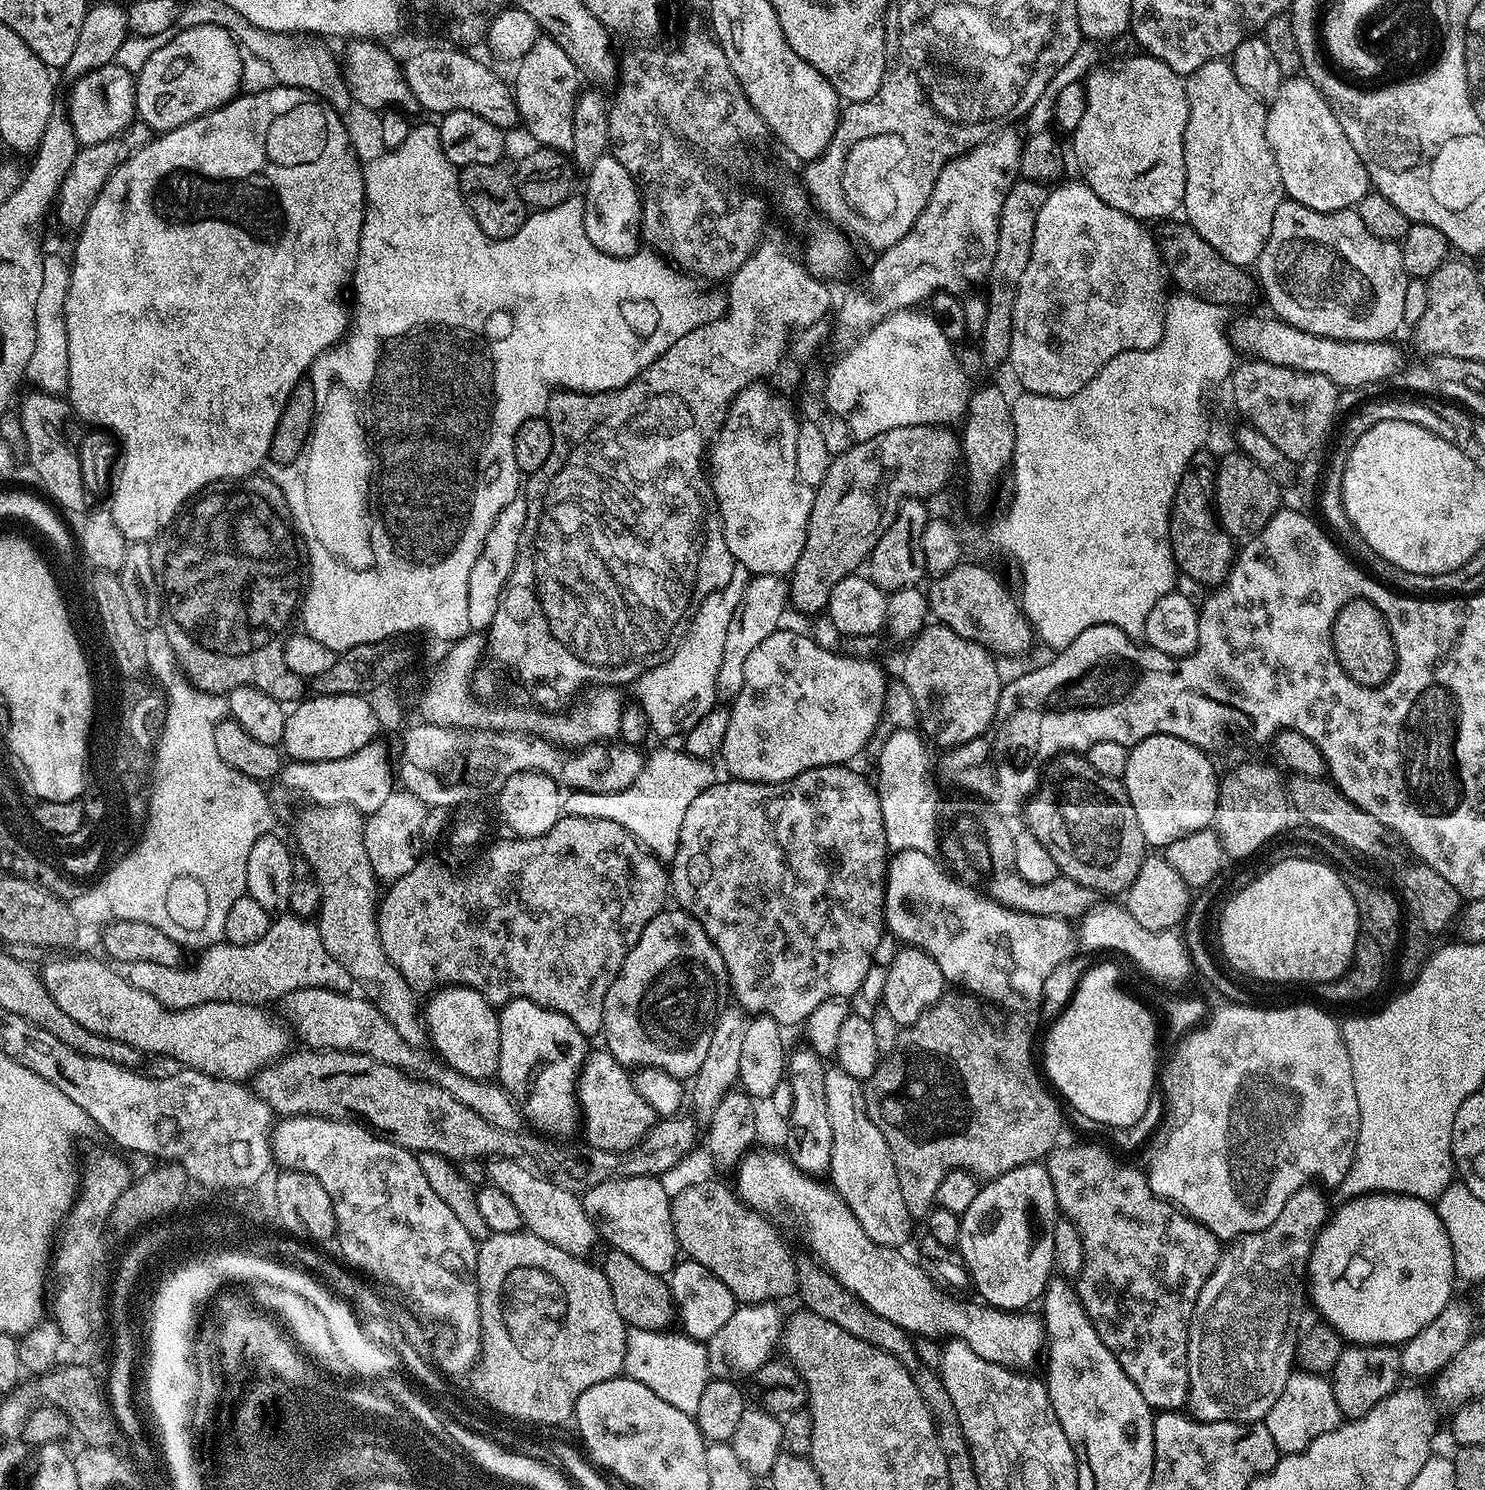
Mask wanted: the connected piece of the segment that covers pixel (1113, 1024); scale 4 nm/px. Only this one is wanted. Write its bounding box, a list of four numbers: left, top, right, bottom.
[1042,964,1158,1130]

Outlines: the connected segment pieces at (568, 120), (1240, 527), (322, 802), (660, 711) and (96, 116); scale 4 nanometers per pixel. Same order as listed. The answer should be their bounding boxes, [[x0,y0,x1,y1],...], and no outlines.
[[514,34,582,153],[1214,450,1281,538],[278,742,394,814],[640,567,750,736],[66,62,136,145]]

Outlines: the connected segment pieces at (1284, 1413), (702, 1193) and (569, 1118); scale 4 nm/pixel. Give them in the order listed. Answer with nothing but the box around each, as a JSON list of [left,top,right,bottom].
[[1262,1370,1341,1454],[671,1180,800,1305],[498,998,590,1137]]

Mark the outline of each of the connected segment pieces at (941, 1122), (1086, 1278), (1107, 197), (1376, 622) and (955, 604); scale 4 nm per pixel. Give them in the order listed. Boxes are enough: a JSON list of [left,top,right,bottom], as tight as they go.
[[864,994,1061,1222],[1046,1144,1222,1412],[1071,54,1188,222],[1332,599,1396,688],[927,562,1034,657]]

